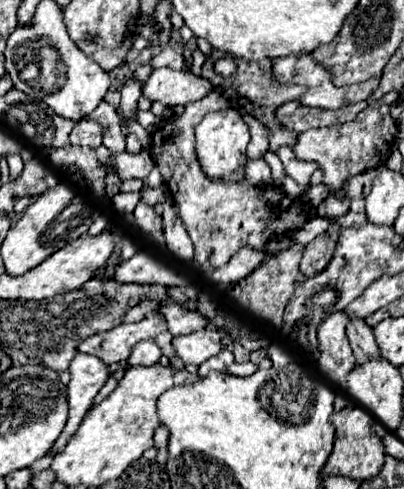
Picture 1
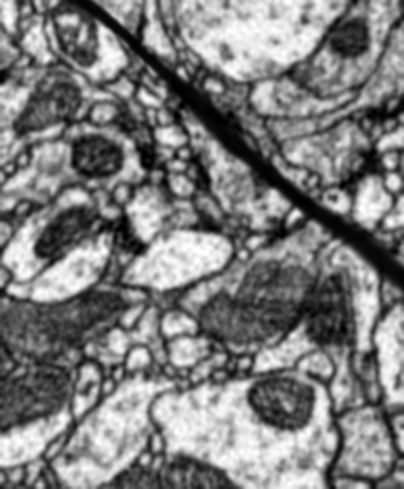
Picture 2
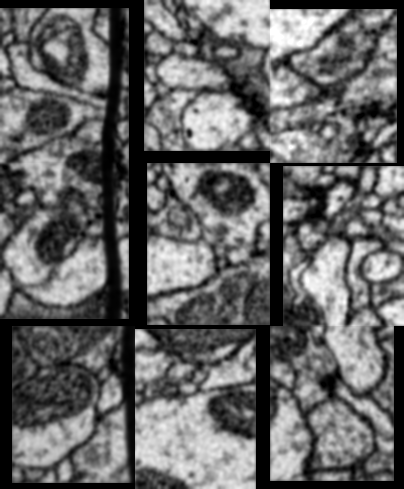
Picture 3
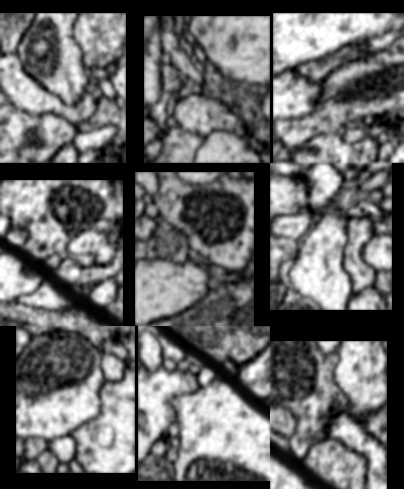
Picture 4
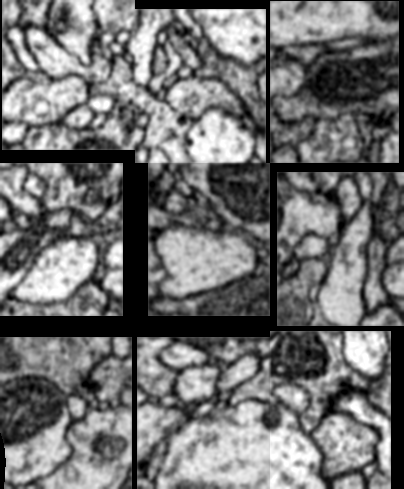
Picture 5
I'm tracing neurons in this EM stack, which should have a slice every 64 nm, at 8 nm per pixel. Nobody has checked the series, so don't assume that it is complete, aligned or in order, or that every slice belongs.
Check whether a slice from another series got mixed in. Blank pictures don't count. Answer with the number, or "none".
none

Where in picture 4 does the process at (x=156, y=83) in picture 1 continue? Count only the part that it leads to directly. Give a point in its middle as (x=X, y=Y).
(x=195, y=114)

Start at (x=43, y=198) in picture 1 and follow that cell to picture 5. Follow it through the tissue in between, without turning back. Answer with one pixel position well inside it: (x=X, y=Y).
(x=0, y=266)

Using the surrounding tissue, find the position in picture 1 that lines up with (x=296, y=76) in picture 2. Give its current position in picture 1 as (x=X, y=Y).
(x=313, y=61)

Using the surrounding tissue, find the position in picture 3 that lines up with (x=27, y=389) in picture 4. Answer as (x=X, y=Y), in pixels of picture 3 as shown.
(x=24, y=418)

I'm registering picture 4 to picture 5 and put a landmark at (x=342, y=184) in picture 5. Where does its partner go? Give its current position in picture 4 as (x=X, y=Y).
(x=315, y=164)

